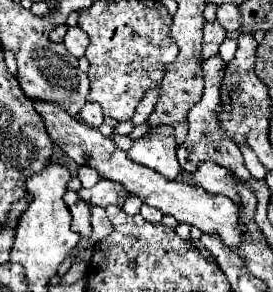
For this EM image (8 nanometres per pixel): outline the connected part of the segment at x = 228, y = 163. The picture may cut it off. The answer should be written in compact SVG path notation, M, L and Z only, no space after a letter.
M219 55L215 57L209 57L207 61L203 61L203 77L205 77L205 93L201 97L201 101L189 111L189 135L185 139L183 145L177 147L177 159L179 159L179 165L191 173L195 171L195 167L201 163L201 161L213 161L221 167L227 167L227 169L233 169L237 177L241 177L243 181L249 181L251 179L251 173L244 165L244 159L241 157L241 151L239 147L235 145L235 141L225 133L225 129L221 127L221 121L217 119L219 115L219 87L221 87L221 79L223 79L223 69L225 69L225 63Z

